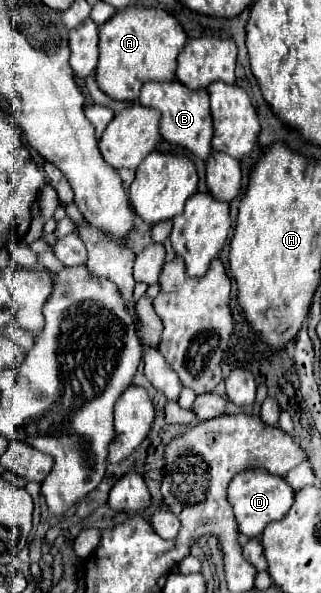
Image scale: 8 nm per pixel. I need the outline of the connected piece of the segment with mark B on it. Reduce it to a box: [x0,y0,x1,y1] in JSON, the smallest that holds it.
[137,81,213,159]

